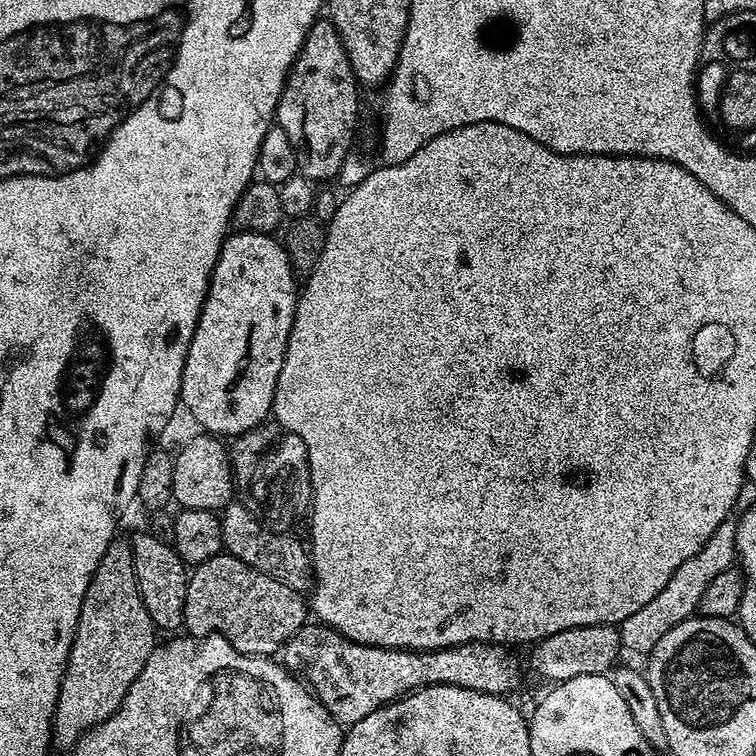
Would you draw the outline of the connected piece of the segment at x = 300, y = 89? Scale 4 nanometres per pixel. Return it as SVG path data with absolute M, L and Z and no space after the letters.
M321 18L306 34L306 42L292 63L276 107L275 123L286 130L294 146L296 171L313 182L335 181L353 151L356 119L360 116L360 92L350 58L331 19Z

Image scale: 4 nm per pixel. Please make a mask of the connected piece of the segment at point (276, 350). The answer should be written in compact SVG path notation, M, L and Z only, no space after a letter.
M236 230L220 247L212 277L208 280L208 296L190 338L180 383L183 407L188 407L189 414L204 427L201 429L205 433L231 438L269 419L296 313L298 280L296 284L295 278L284 245L275 235Z

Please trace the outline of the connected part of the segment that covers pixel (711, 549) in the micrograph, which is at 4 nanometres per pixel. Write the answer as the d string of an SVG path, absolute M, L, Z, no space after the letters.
M725 522L722 526L718 526L718 530L714 530L714 534L708 539L706 546L702 546L702 550L698 550L698 554L694 558L686 558L686 562L682 562L682 566L678 566L678 570L674 570L670 582L666 582L666 586L662 586L662 594L658 594L658 598L654 598L654 602L646 602L646 606L642 606L642 610L638 610L638 614L630 614L630 618L626 618L618 625L620 646L625 653L652 651L655 653L658 645L663 641L666 630L674 630L674 626L678 626L678 622L687 620L697 611L700 599L710 582L713 582L718 574L733 567L734 561L737 559L735 534L735 523Z

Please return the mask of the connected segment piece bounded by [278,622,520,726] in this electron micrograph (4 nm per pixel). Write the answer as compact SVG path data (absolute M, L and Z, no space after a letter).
M306 622L284 643L278 659L293 676L307 685L334 719L341 725L351 726L362 722L366 714L374 714L374 710L383 704L435 684L507 697L512 694L508 692L520 684L520 664L508 652L511 651L505 645L486 642L466 642L429 652L379 648L354 642L326 624Z

